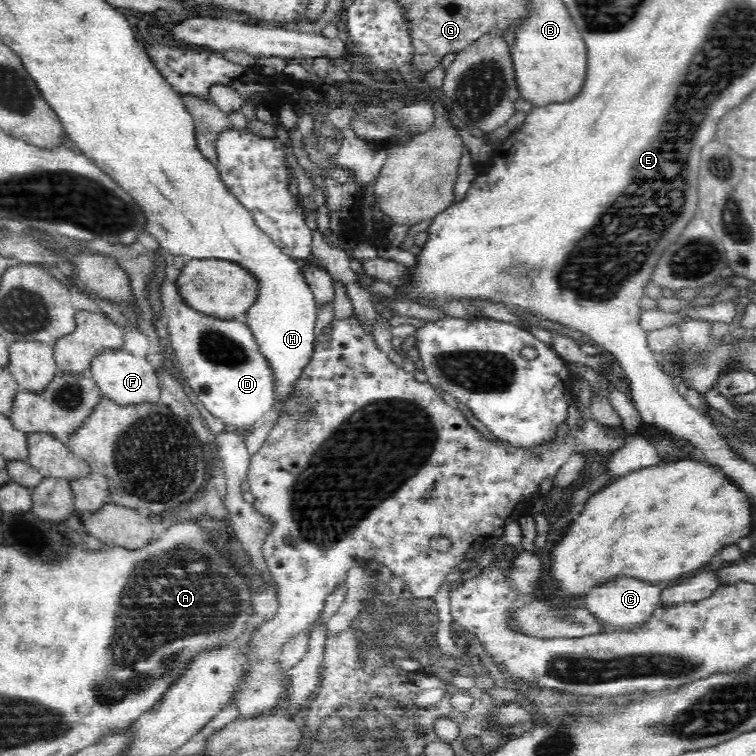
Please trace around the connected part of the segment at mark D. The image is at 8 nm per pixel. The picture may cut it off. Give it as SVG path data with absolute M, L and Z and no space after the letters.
M165 281L160 288L162 293L162 310L164 321L168 324L168 333L171 347L177 357L178 368L186 377L188 386L204 404L206 410L220 418L229 428L250 429L257 426L273 403L272 376L270 369L258 353L254 343L254 336L250 335L248 328L233 319L221 320L200 315L192 311L180 299L173 282Z

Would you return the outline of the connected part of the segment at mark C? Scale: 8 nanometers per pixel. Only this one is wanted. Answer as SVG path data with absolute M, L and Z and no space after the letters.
M617 574L607 579L596 581L583 595L585 605L598 616L598 619L610 623L610 629L636 625L649 619L661 598L663 587L635 576Z

